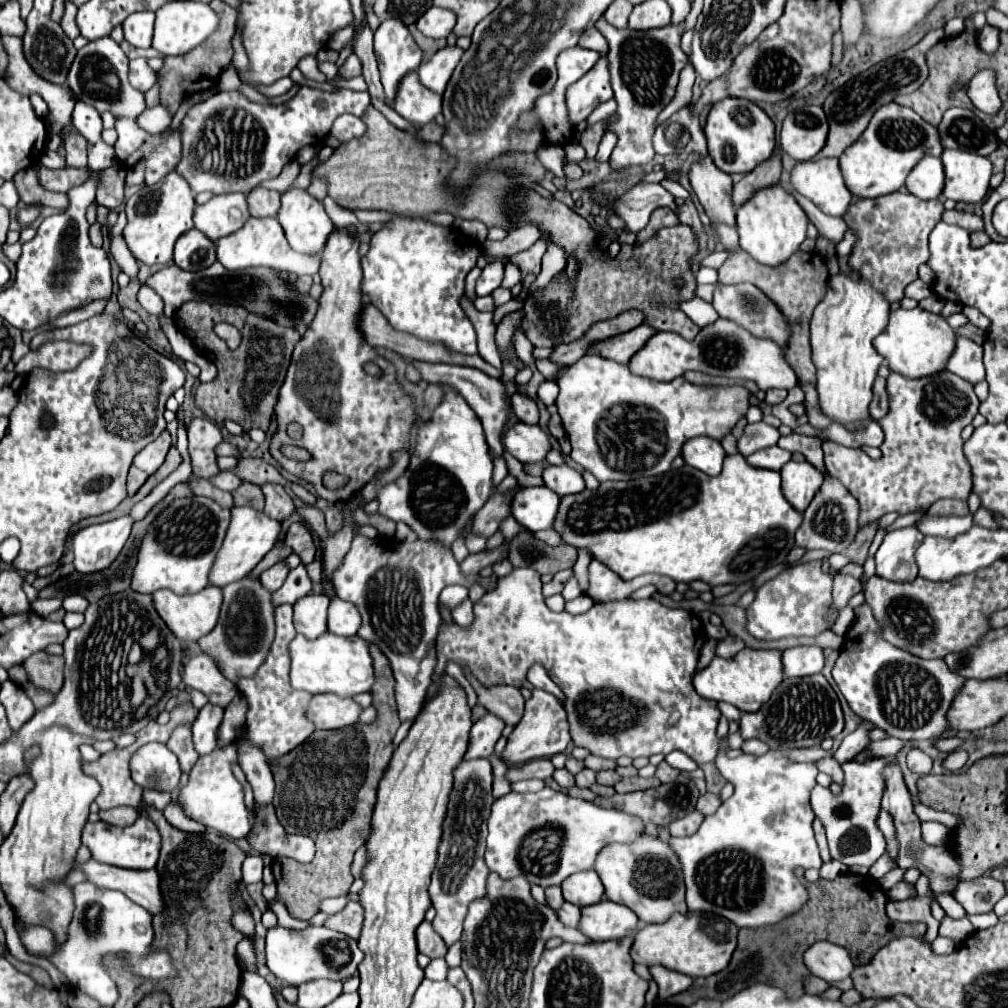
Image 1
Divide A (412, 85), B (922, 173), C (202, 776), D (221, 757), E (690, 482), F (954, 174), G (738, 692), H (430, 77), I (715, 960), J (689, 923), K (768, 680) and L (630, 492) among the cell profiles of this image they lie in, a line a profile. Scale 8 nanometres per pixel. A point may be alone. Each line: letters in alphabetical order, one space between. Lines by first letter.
A
B
C D
E L
F
G K
H
I J

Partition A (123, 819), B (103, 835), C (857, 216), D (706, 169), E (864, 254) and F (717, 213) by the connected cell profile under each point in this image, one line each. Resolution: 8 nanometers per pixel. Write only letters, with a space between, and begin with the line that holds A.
A
B
C E
D F

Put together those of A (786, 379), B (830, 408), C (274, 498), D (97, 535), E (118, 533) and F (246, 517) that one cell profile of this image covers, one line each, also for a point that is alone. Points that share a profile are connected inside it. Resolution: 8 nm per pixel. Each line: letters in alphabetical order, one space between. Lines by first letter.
A
B
C
D E
F

